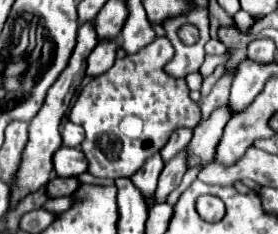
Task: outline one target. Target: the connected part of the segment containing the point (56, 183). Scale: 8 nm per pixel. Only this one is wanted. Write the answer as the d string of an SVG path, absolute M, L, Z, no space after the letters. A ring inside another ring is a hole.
M55 177L49 181L47 191L51 197L63 197L63 195L73 195L79 189L79 185L81 185L81 181L77 177L69 177L69 179Z

